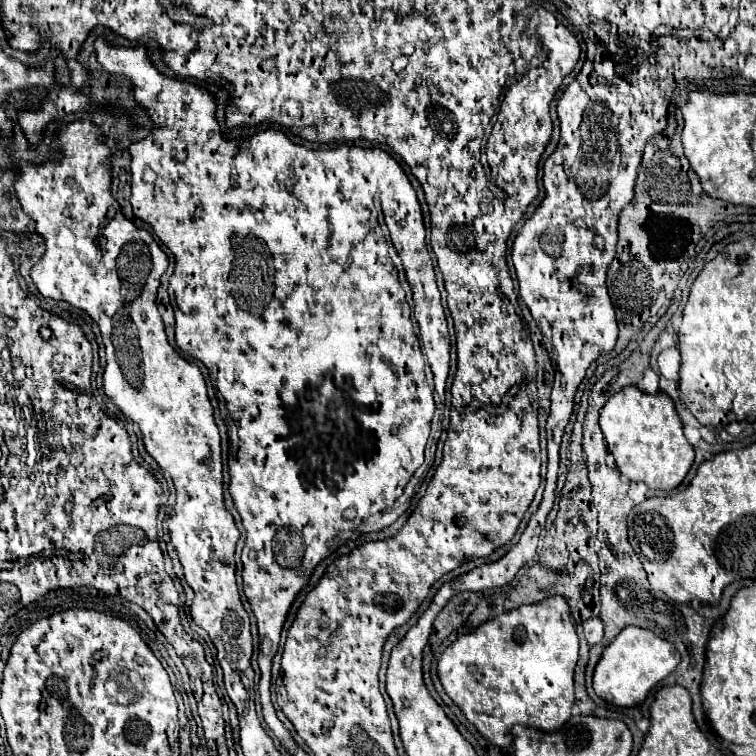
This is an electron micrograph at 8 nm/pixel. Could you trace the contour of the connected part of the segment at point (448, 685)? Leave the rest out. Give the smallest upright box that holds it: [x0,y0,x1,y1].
[438,595,578,747]

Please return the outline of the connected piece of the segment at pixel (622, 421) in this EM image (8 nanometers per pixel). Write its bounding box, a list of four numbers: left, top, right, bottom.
[600,385,694,491]

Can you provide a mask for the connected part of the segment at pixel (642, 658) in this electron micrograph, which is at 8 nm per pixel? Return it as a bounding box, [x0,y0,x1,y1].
[594,625,680,707]

